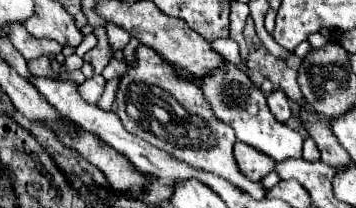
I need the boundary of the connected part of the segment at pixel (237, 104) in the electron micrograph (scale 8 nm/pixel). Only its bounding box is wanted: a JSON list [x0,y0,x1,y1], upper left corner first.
[173,60,303,162]

